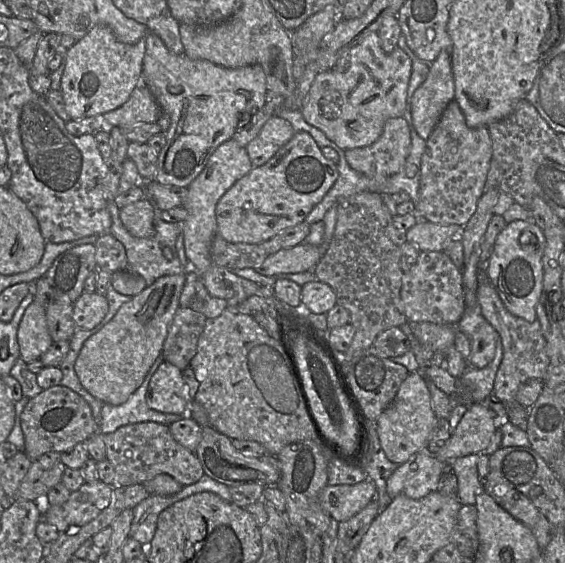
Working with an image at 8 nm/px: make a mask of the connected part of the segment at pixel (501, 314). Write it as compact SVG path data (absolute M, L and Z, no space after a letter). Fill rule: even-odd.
M478 263L478 288L477 288L478 303L481 308L484 318L495 328L502 341L503 357L498 368L493 389L493 397L500 401L507 410L507 421L511 424L525 430L528 419L528 409L519 404L516 400L516 394L519 387L526 383L528 380L539 379L543 381L547 374L549 366L549 357L546 351L546 340L543 335L541 325L536 319L534 322L528 322L525 319L512 315L503 304L502 300L497 293L497 290L492 285L487 272L485 270L479 270Z

